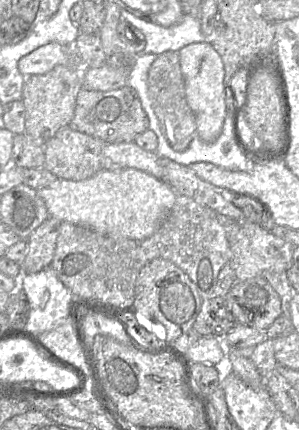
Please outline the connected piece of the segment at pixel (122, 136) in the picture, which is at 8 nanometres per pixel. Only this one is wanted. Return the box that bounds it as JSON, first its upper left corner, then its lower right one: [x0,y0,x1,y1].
[68,85,149,143]

